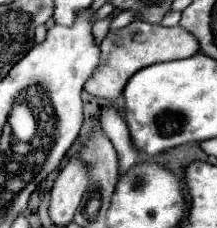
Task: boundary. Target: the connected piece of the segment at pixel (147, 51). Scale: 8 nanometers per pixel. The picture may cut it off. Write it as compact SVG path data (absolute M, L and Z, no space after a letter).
M132 22L126 28L110 32L102 44L100 44L100 62L98 68L94 70L92 78L86 82L84 90L90 92L92 96L104 98L104 100L118 100L122 96L122 90L126 82L130 80L132 74L138 70L158 64L158 62L168 62L168 60L180 60L180 58L190 58L194 52L200 50L198 40L182 26L160 26L160 24L148 24L148 22Z

